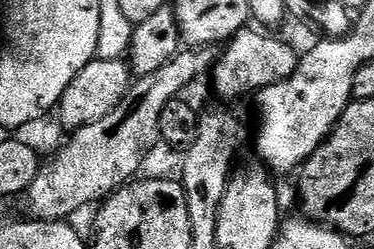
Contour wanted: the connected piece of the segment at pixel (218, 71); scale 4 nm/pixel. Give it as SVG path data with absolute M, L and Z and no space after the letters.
M248 27L226 42L224 53L218 54L213 70L215 89L223 97L239 97L242 93L254 94L278 81L289 79L297 71L300 54L295 53L291 45L278 41L275 37L266 37L266 32Z

